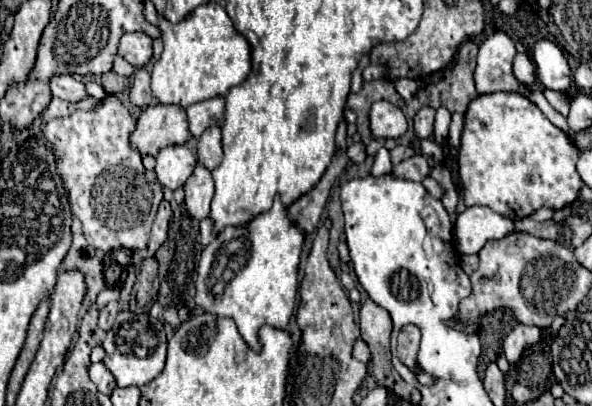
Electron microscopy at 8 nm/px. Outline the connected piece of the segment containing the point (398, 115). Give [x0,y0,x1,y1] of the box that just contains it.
[371,100,407,138]

